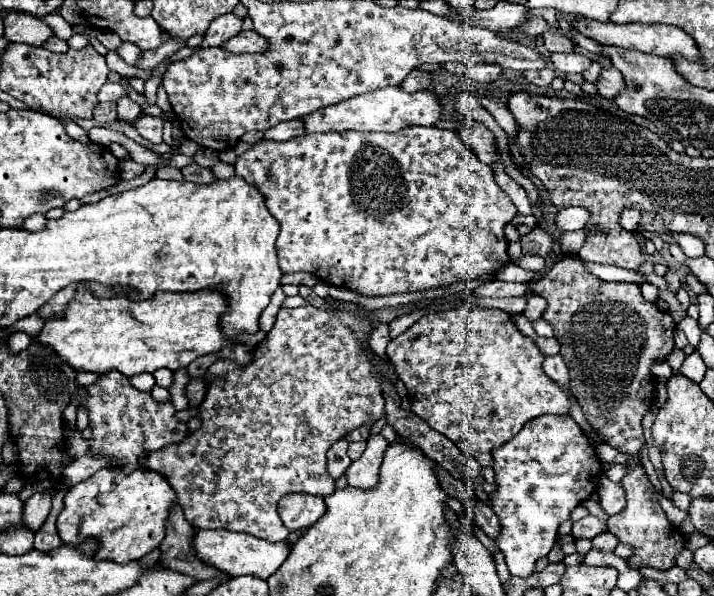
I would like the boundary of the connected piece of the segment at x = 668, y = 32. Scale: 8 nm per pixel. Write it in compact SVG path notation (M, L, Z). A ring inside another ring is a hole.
M579 17L573 23L573 29L577 29L581 35L593 39L599 45L613 45L613 47L623 47L623 49L637 49L643 53L653 53L659 57L671 57L671 55L683 55L691 61L697 61L697 47L693 47L693 39L685 35L685 31L673 27L673 25L641 25L641 23L625 23L625 25L615 25L615 23L601 23L589 17Z

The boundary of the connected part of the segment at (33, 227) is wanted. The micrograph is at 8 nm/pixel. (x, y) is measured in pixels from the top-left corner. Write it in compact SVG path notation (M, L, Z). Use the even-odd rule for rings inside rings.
M31 215L23 221L23 229L25 231L39 231L41 227L45 227L45 223L47 223L45 215Z

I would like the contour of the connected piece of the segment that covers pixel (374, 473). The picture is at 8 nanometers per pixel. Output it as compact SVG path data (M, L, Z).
M381 433L371 435L367 439L367 449L361 459L353 461L347 469L347 481L357 489L373 489L379 483L379 467L383 463L383 453L387 449L387 441Z

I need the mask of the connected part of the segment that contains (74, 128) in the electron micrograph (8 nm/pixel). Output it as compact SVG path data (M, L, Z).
M63 121L63 127L65 127L65 131L73 137L73 139L79 139L79 141L89 141L89 137L87 137L87 131L83 131L77 123L73 123L73 121Z

